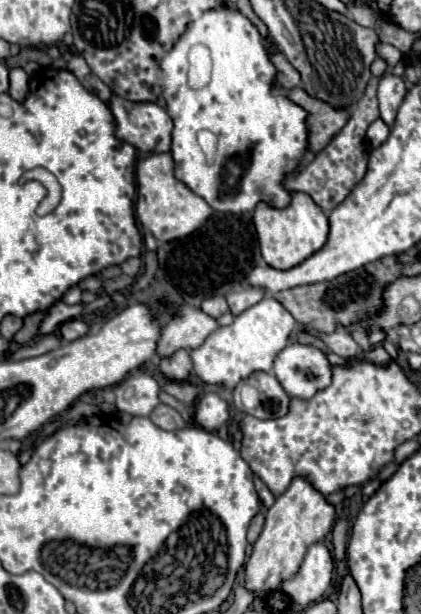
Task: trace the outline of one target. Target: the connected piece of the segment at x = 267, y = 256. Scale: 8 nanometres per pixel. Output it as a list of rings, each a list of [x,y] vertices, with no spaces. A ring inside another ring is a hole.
[[[290,192],[290,196],[292,200],[286,208],[274,208],[266,202],[260,202],[252,218],[264,260],[278,270],[288,270],[304,262],[308,256],[320,250],[328,238],[328,216],[320,210],[320,206],[316,206],[308,194]]]

